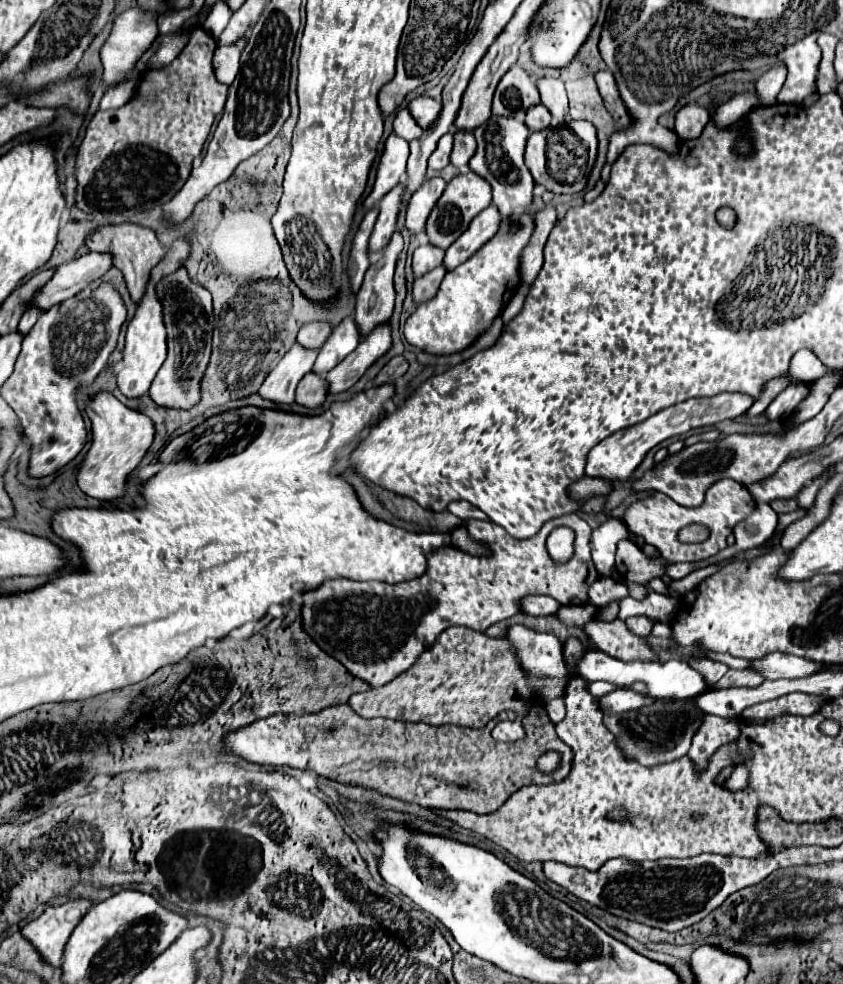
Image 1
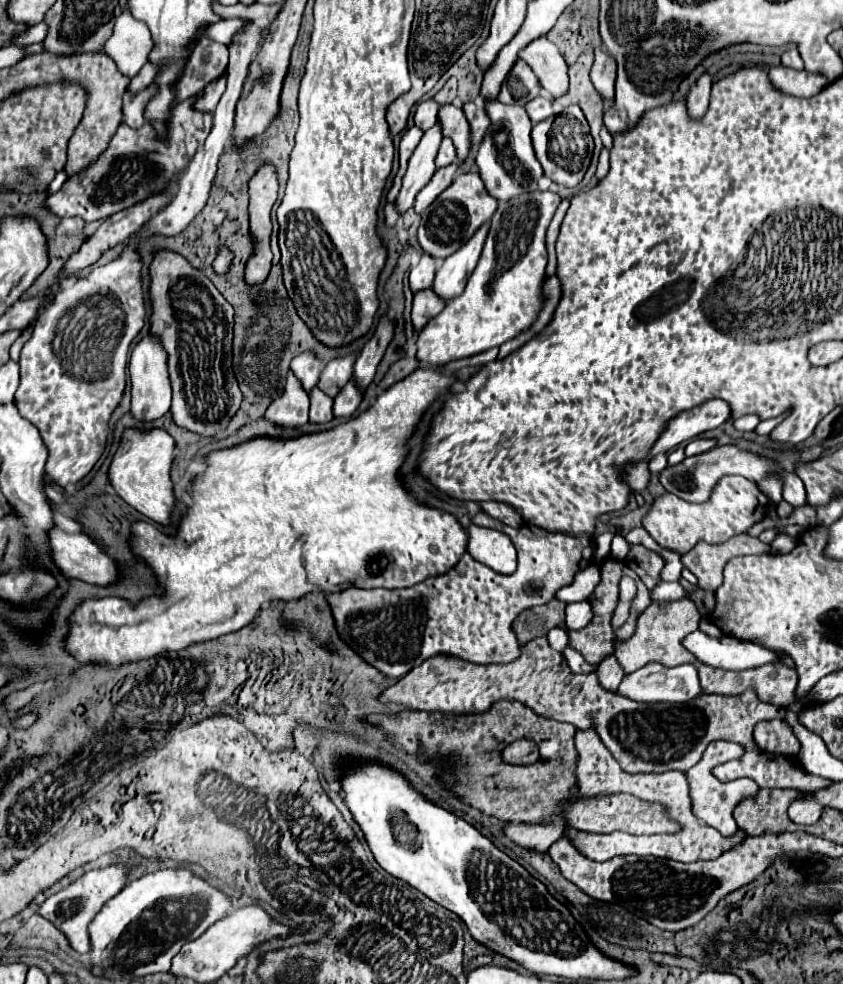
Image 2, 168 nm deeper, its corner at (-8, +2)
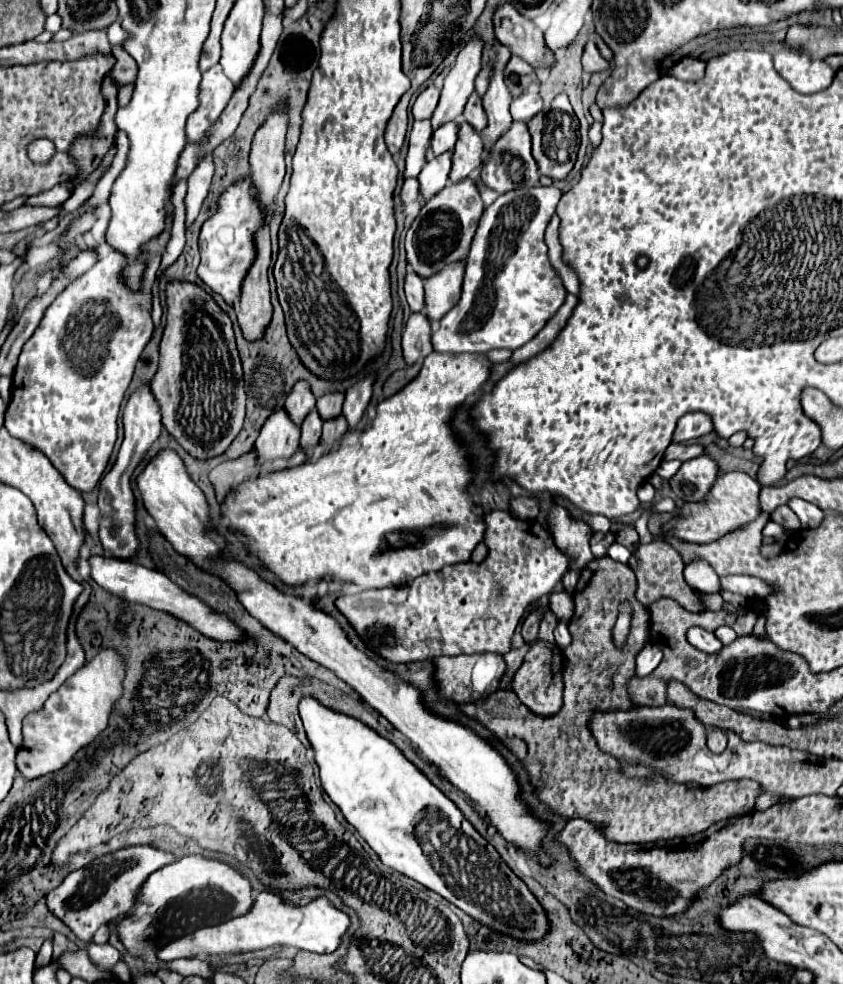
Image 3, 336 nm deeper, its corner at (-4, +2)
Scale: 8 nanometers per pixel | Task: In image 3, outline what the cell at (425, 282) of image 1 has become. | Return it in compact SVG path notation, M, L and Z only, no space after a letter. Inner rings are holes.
M412 312L402 332L402 350L408 366L426 358L432 352L430 334L432 334L430 318L424 316L422 312Z

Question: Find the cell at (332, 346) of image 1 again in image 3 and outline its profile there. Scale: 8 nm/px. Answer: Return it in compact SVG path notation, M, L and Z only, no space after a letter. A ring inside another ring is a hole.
M328 392L328 394L320 396L316 402L316 408L318 408L322 420L338 416L342 412L342 402L344 402L344 392Z

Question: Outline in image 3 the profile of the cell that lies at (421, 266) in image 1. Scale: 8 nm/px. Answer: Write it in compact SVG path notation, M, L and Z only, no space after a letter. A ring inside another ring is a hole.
M408 270L406 280L404 280L404 292L406 300L410 304L412 312L424 312L424 288L422 288L422 278L414 272Z

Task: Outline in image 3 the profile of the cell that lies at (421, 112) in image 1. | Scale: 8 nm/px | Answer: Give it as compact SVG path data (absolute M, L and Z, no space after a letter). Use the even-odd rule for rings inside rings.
M460 122L458 124L458 142L452 154L452 182L460 182L470 176L472 170L476 170L482 164L482 140L470 128L470 124Z

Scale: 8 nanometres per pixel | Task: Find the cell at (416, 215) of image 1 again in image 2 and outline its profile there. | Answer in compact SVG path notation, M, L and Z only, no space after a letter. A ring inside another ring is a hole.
M456 162L454 164L448 164L448 166L444 166L444 168L438 168L436 172L434 172L434 176L430 178L430 182L418 192L418 196L416 196L416 202L414 202L414 210L420 214L422 210L426 210L448 186L450 186L450 182L454 180L454 174L456 174L456 170L458 170L458 166L456 166Z

